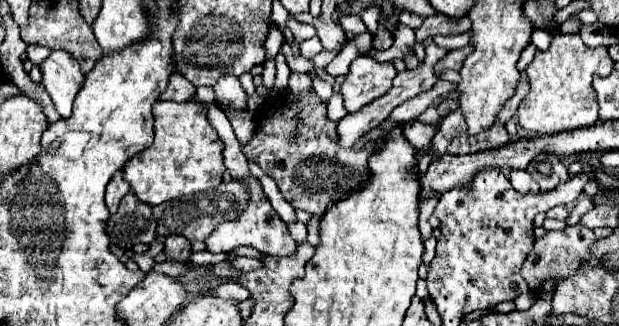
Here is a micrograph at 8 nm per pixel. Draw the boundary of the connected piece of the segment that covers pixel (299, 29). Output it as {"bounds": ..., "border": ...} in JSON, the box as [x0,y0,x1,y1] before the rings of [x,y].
{"bounds":[288,19,314,55],"border":[[[288,19],[288,27],[292,29],[294,33],[294,41],[292,41],[292,51],[294,55],[300,55],[300,41],[302,39],[308,39],[308,37],[314,37],[314,27],[312,25],[304,25],[304,23],[298,23],[296,19]]]}

